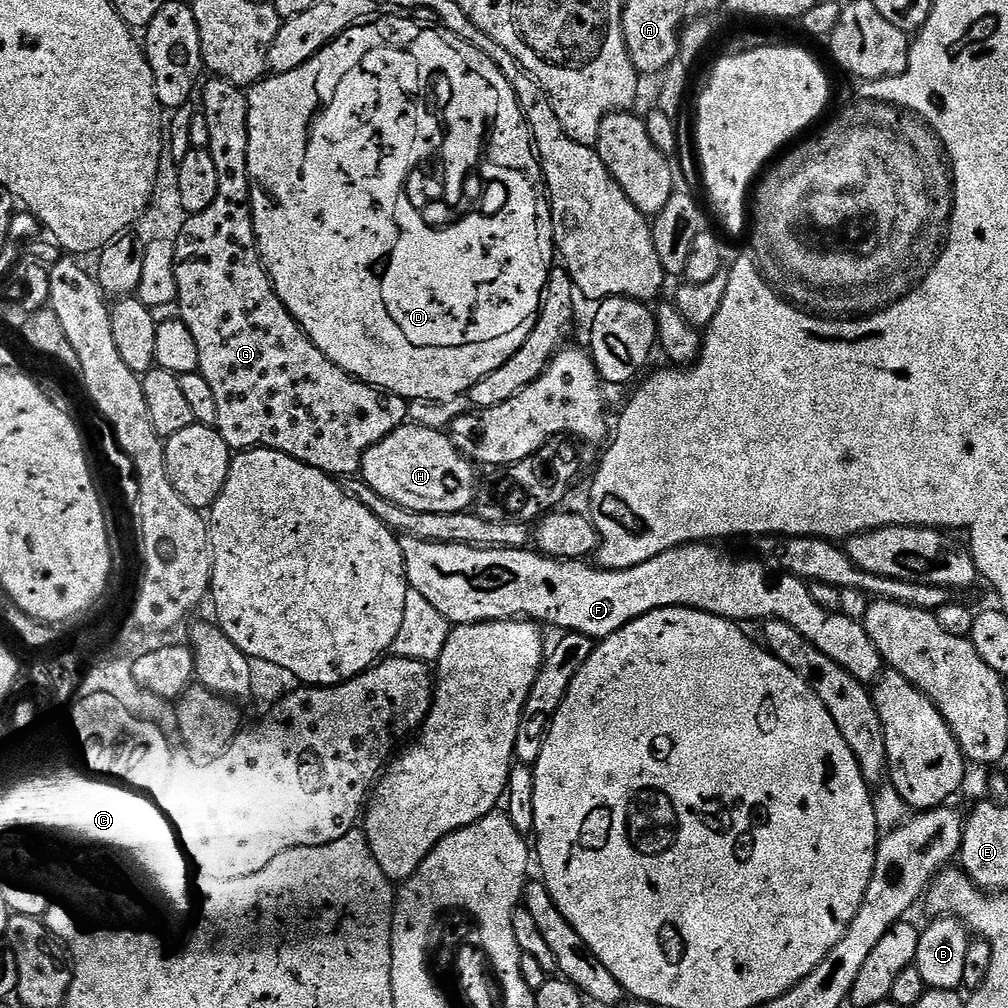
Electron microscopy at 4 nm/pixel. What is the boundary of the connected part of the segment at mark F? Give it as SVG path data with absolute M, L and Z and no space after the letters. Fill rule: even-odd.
M401 535L399 537L400 545L402 546L402 554L404 555L404 565L406 566L406 574L408 575L408 587L418 590L418 594L422 594L422 598L426 598L432 605L447 618L448 623L455 626L457 624L485 624L491 620L518 620L521 618L531 618L536 622L543 622L545 625L553 624L556 628L564 628L565 633L577 632L583 636L592 637L593 641L599 642L607 638L610 634L614 634L618 630L622 630L622 626L626 626L631 620L642 618L646 614L650 614L659 608L696 608L699 612L709 612L715 616L721 616L733 622L745 622L744 620L757 620L763 622L766 620L781 620L786 622L786 626L794 626L794 630L798 630L798 634L802 634L802 638L806 638L806 642L810 642L810 646L818 646L818 650L822 650L822 654L826 654L826 658L830 658L834 662L838 662L838 666L842 666L842 670L846 670L850 674L854 674L854 678L858 678L865 686L871 685L873 682L880 679L882 669L885 667L885 662L880 656L878 646L874 646L874 642L870 642L870 634L866 634L863 623L859 619L851 620L850 617L844 616L843 611L831 612L830 610L822 610L822 606L818 606L818 602L814 602L814 598L810 594L808 584L805 581L798 579L797 576L787 574L775 574L771 576L762 565L756 560L735 560L732 556L727 556L724 552L719 552L718 549L712 548L711 543L697 542L694 544L681 544L679 548L671 548L662 554L658 554L654 558L650 558L646 562L642 562L638 566L630 566L626 570L610 570L609 568L601 568L593 566L591 563L584 560L555 560L553 556L546 556L539 550L531 550L527 547L522 548L476 548L473 544L443 544L442 542L426 542L419 540L413 536Z

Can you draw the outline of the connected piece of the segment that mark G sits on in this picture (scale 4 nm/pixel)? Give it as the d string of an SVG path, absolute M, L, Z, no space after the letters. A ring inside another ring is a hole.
M219 78L209 79L209 84L204 88L204 108L202 114L206 118L206 126L210 130L210 142L208 153L214 158L214 166L218 173L218 194L214 194L214 202L206 206L206 210L193 212L189 215L186 226L182 226L182 234L176 239L174 250L174 276L177 279L177 296L179 319L186 322L194 342L198 345L198 362L200 363L199 374L206 378L210 385L210 391L214 393L214 399L218 406L218 418L214 425L226 446L233 453L246 452L250 448L269 448L275 452L286 454L306 466L314 466L322 470L326 475L333 478L352 478L357 475L364 461L366 450L370 450L382 438L394 434L408 420L408 401L403 400L392 392L381 392L380 389L372 387L371 384L355 380L348 372L344 372L300 328L299 322L288 312L288 307L280 301L274 290L272 280L268 277L268 271L260 261L260 250L256 246L256 235L254 234L254 222L252 221L252 187L250 186L250 174L248 173L248 93L239 84L231 84L229 80Z

